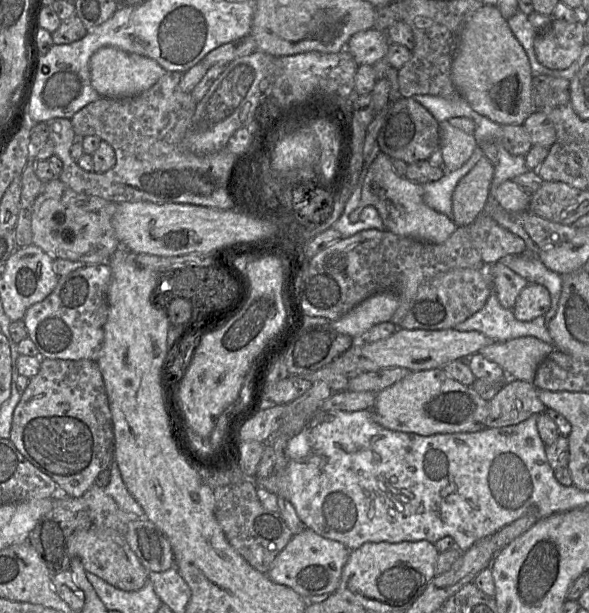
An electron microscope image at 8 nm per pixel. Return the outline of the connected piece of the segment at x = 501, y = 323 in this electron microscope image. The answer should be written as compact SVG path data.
M494 292L478 312L455 325L457 331L478 331L495 342L505 342L521 337L535 337L552 344L546 327L545 315L531 321L519 321L511 309L501 306Z

